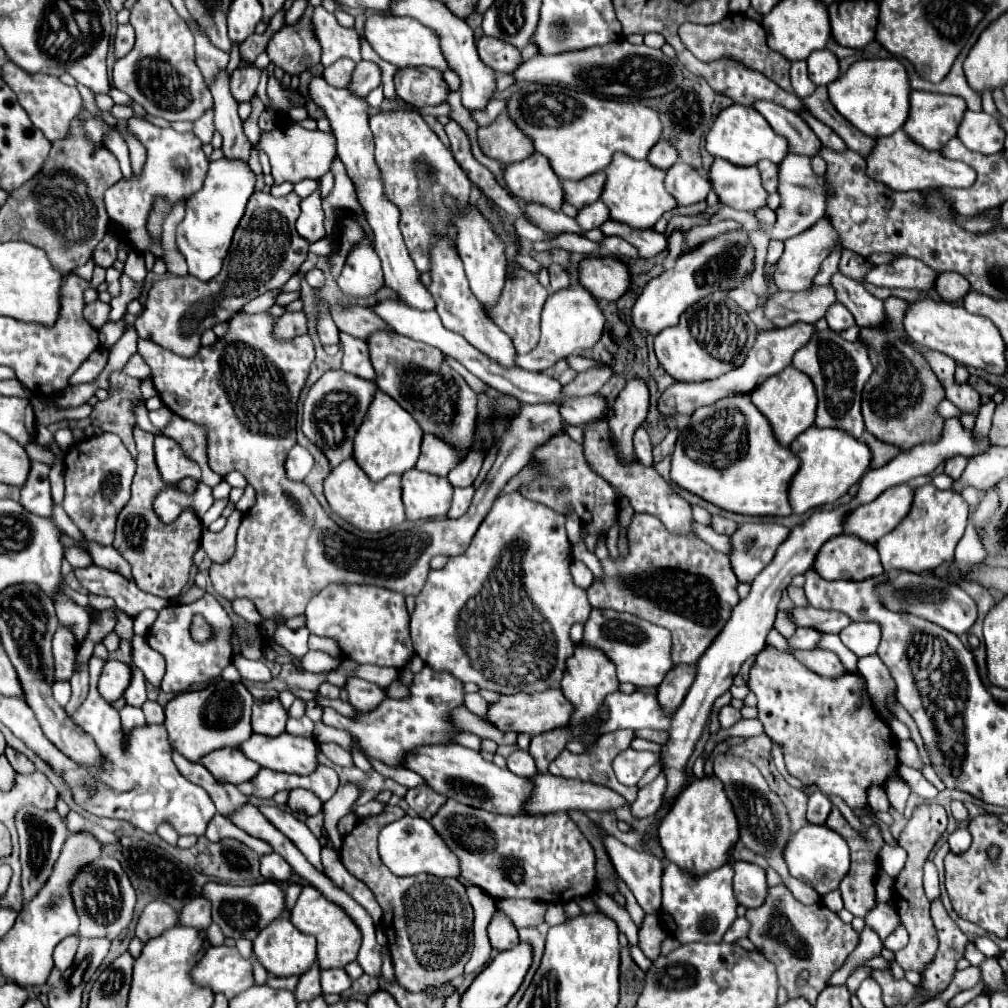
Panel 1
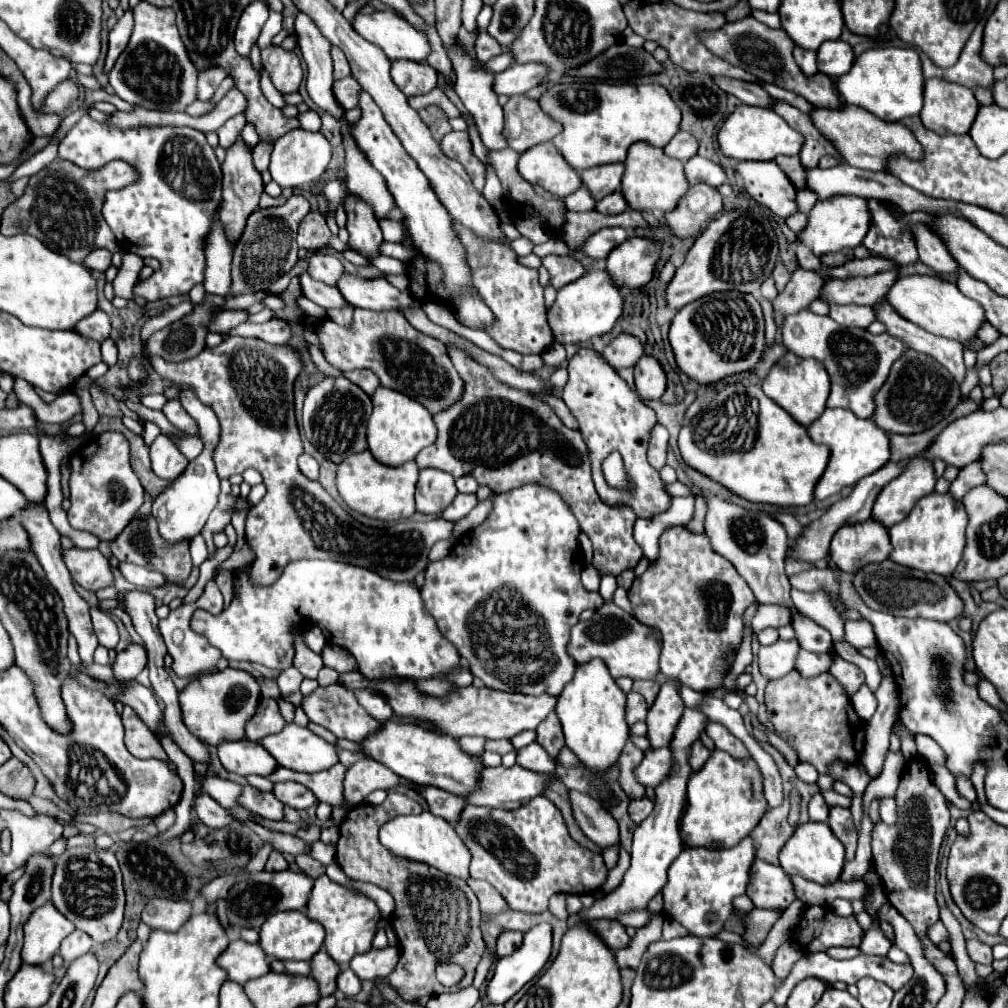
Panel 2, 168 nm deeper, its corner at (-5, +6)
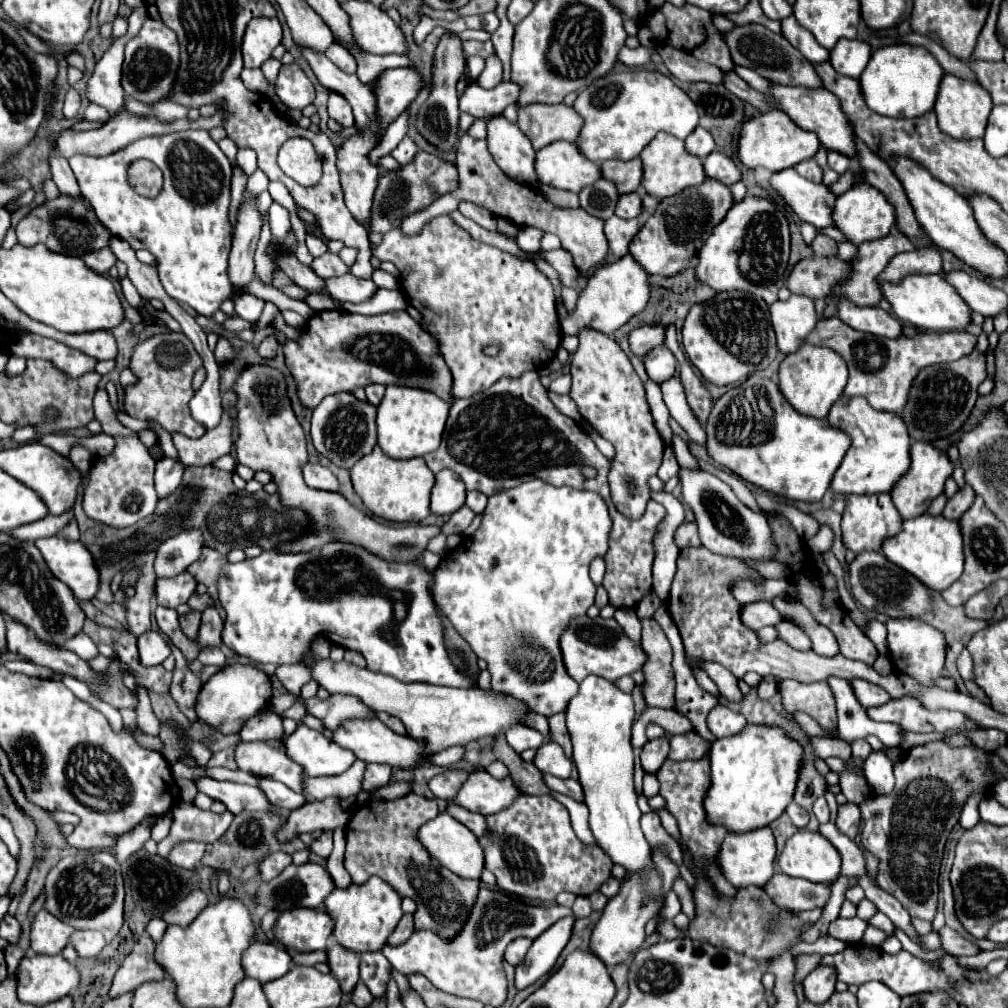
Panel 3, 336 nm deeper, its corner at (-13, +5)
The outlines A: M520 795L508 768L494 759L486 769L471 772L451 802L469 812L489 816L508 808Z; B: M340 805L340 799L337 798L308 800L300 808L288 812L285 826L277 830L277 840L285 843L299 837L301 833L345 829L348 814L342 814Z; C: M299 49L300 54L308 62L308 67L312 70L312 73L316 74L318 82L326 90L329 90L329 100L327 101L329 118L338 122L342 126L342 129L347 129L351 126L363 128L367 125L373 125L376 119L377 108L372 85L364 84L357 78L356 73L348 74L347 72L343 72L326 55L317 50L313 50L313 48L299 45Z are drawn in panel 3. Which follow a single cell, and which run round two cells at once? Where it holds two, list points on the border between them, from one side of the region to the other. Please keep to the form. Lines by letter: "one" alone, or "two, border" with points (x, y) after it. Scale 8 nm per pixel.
A: two, border (484, 769), (494, 777), (500, 779), (508, 777)
B: one
C: two, border (329, 93), (332, 91), (339, 93), (347, 101), (352, 110), (355, 125)

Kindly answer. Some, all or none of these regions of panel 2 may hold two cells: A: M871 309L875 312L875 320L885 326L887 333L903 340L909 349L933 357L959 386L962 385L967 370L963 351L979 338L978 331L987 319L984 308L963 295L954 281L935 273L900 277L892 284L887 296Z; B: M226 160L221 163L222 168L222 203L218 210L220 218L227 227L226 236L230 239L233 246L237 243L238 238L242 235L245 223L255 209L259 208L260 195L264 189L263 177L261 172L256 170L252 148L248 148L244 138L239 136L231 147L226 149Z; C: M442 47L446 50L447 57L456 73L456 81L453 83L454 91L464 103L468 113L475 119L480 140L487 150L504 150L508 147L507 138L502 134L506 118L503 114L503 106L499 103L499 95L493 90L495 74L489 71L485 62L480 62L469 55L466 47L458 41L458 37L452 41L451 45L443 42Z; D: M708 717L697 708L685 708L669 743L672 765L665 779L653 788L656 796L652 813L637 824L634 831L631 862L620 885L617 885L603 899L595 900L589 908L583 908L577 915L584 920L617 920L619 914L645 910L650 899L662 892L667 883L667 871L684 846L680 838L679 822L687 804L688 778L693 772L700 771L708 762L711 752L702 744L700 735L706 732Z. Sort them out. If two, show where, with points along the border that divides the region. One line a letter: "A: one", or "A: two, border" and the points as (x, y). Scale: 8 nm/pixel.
A: two, border (887, 296), (887, 301), (902, 316), (934, 334), (953, 338), (964, 348)
B: one
C: one
D: two, border (698, 741), (691, 746), (690, 750), (689, 764), (693, 771)

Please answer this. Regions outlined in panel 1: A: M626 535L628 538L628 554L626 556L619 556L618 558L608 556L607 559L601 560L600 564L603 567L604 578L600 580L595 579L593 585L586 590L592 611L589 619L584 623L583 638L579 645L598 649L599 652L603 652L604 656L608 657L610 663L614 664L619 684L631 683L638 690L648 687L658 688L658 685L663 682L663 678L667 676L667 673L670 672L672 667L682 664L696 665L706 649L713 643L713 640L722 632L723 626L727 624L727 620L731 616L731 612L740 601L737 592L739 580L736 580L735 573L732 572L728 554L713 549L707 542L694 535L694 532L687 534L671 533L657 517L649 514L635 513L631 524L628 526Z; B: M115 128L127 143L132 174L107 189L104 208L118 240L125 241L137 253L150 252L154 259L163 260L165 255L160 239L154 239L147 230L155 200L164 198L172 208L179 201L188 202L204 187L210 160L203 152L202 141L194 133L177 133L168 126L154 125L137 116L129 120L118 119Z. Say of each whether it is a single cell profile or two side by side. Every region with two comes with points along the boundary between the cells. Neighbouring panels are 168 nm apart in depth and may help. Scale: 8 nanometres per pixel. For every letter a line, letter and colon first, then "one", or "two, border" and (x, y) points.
A: two, border (592, 608), (630, 612), (663, 626), (670, 633), (670, 660), (673, 666)
B: two, border (128, 120), (126, 128), (146, 150), (146, 159), (140, 173), (132, 174)

